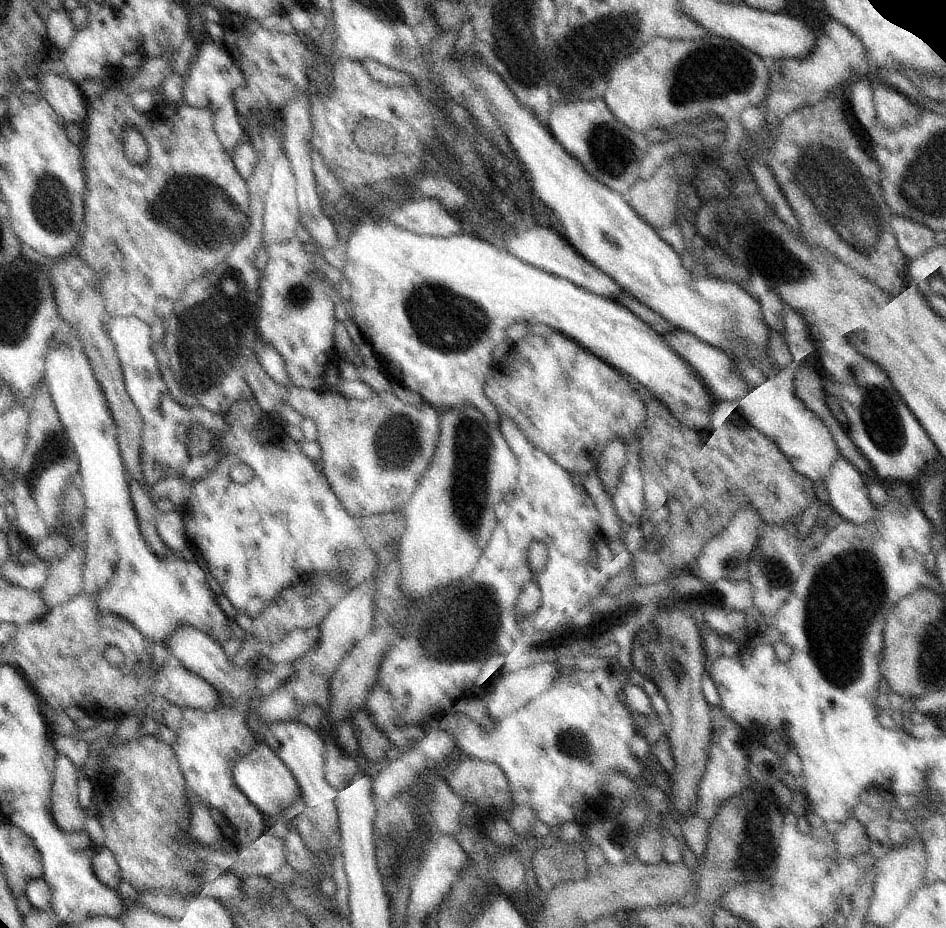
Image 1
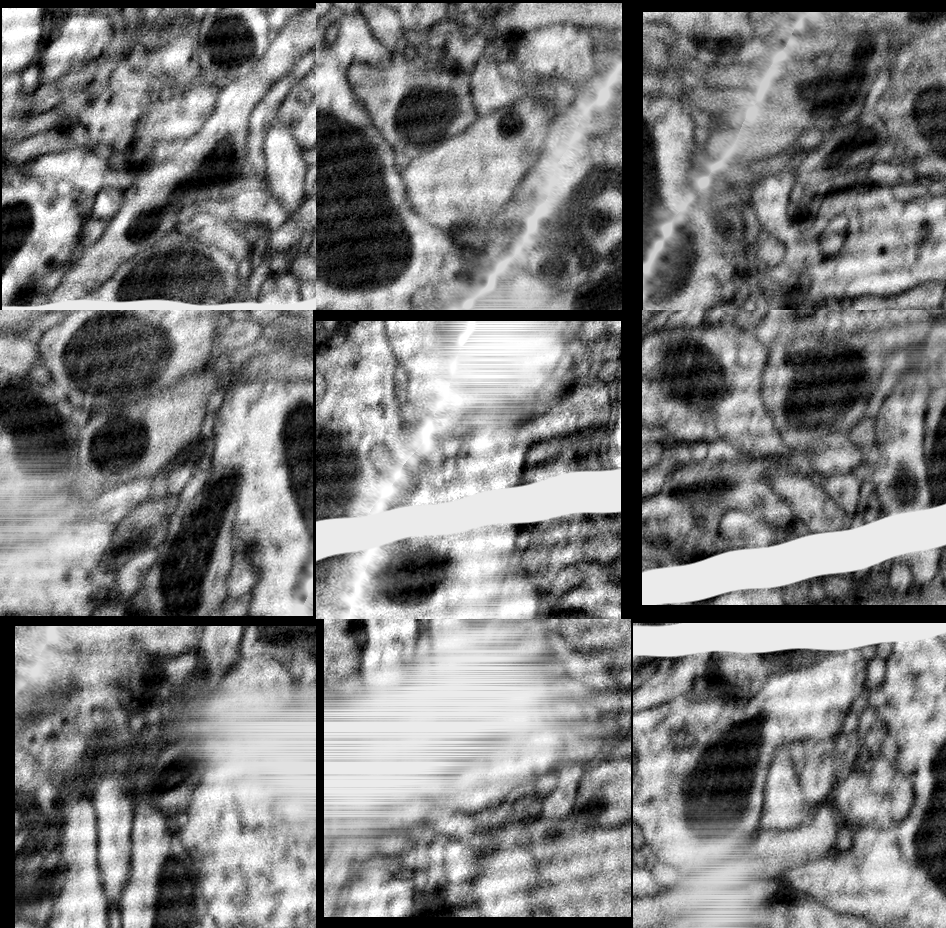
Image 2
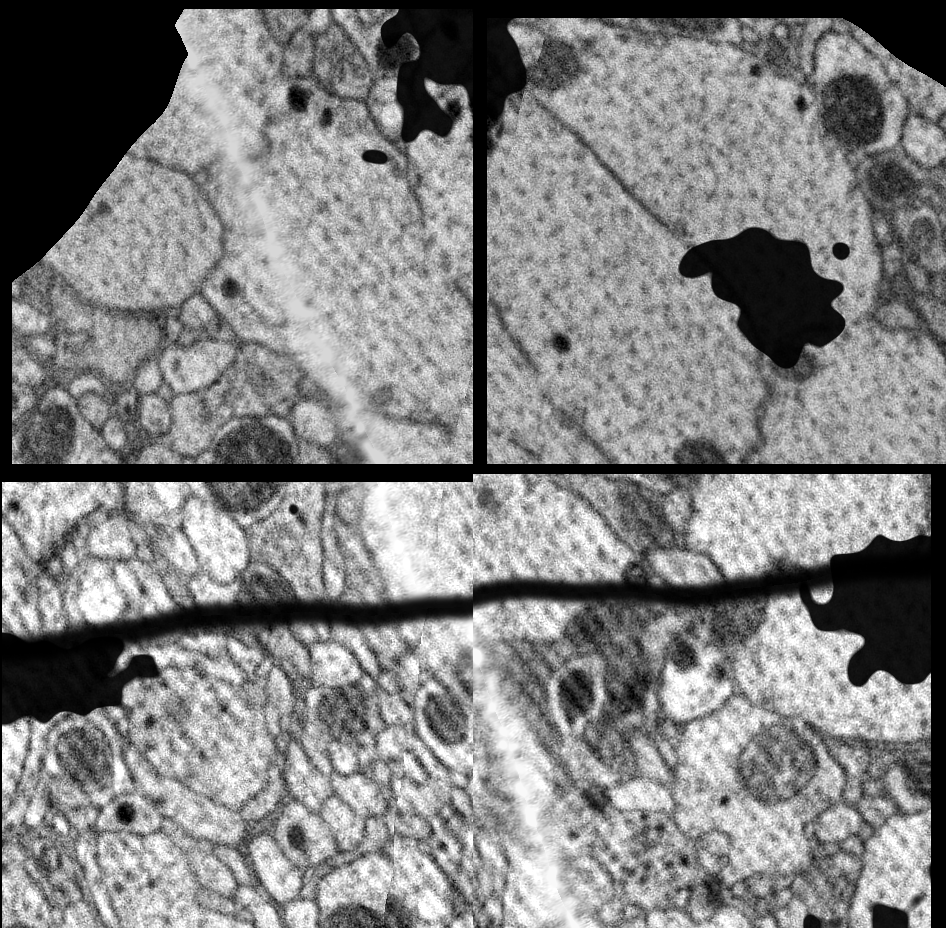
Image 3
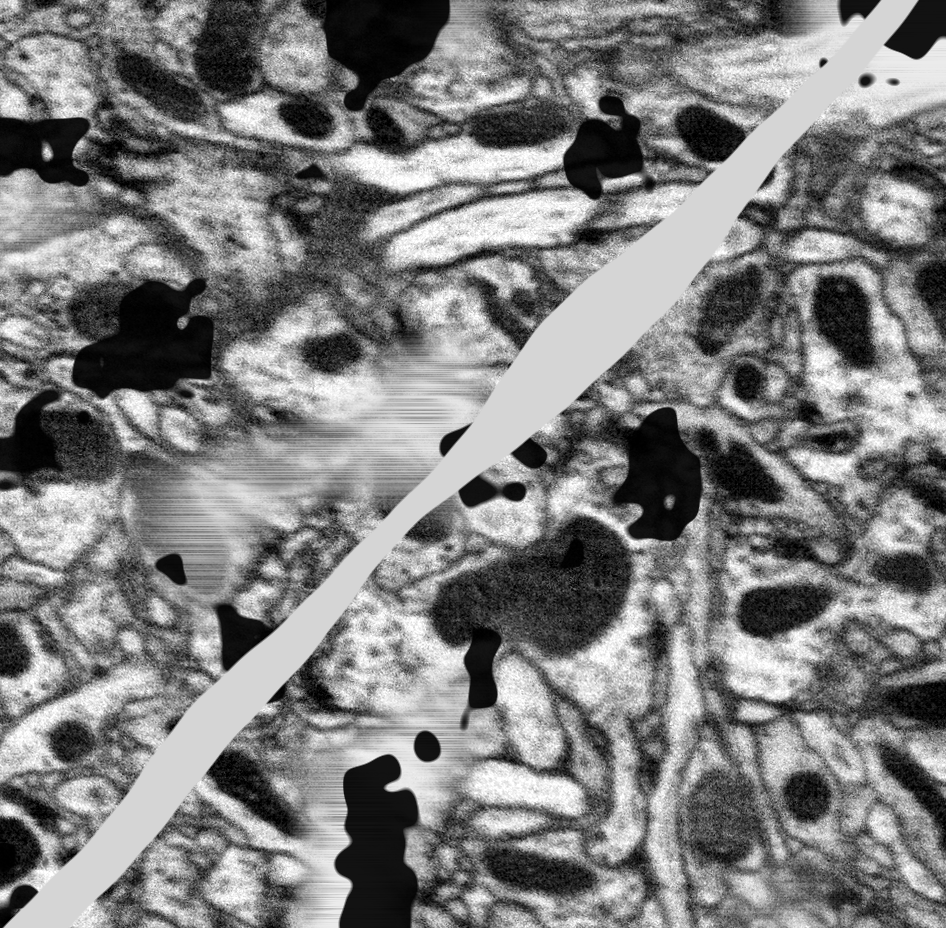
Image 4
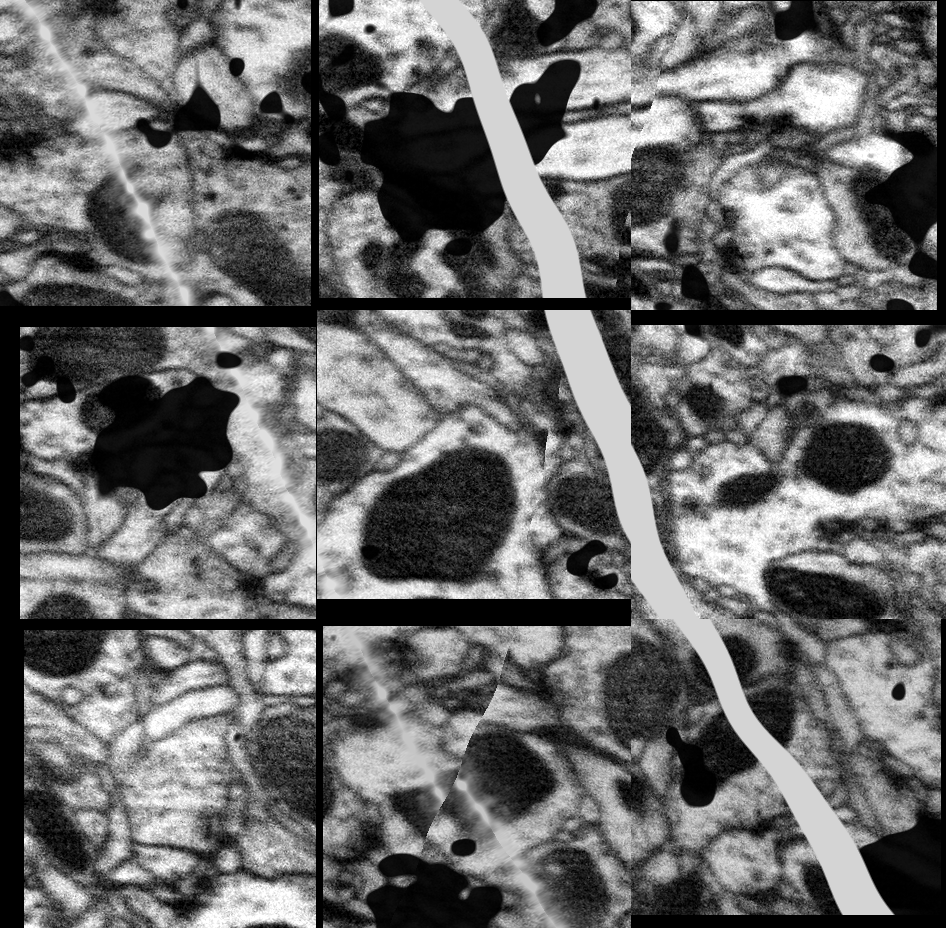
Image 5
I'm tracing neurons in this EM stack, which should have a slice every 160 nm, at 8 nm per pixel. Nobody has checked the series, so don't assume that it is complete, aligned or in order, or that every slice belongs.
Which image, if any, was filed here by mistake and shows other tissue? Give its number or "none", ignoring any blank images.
3

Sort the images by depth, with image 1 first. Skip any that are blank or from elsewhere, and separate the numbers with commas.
1, 4, 2, 5

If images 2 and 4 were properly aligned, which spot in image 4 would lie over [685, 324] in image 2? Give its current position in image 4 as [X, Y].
[31, 597]

